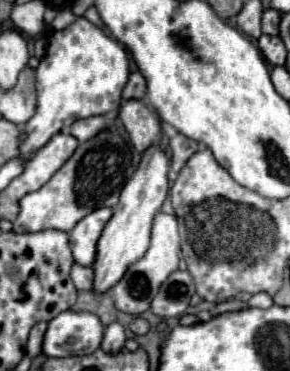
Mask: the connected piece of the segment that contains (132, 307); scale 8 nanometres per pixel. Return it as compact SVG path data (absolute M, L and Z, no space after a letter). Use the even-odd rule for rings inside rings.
M158 213L154 217L154 225L152 225L152 239L150 239L150 247L144 253L142 259L138 259L136 263L132 263L128 267L128 271L124 273L124 277L110 289L110 293L114 295L114 307L118 311L130 313L130 315L140 315L150 307L150 301L154 299L154 295L158 293L160 285L164 283L164 279L168 279L170 273L174 273L178 269L180 263L180 235L178 235L178 221L174 215L166 215L166 213Z

